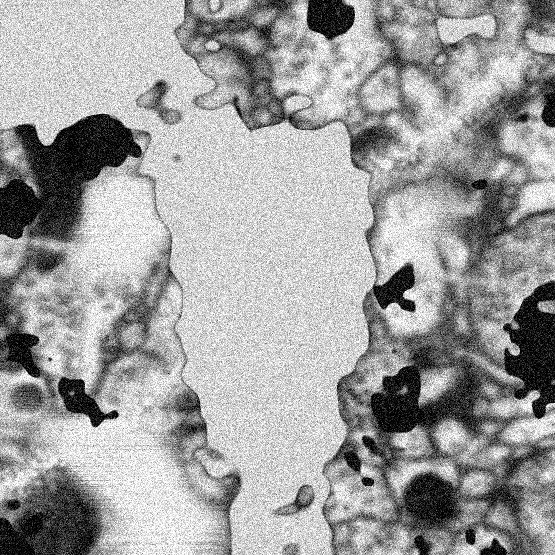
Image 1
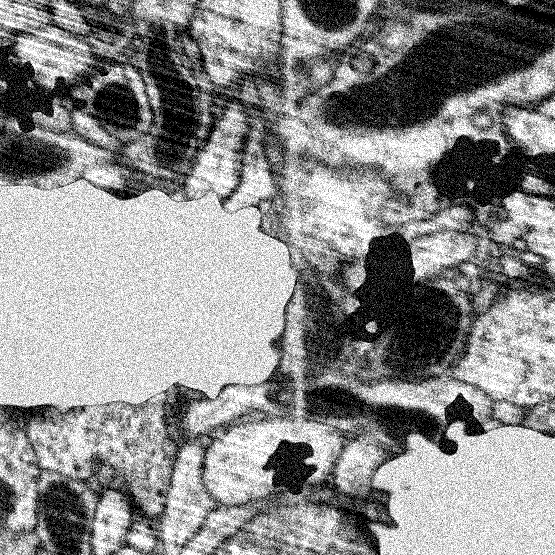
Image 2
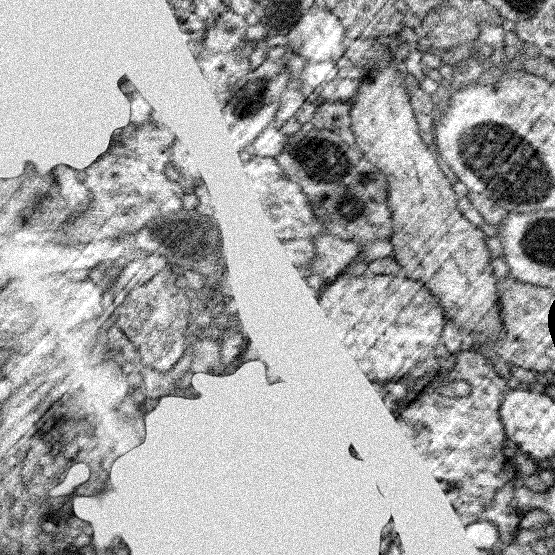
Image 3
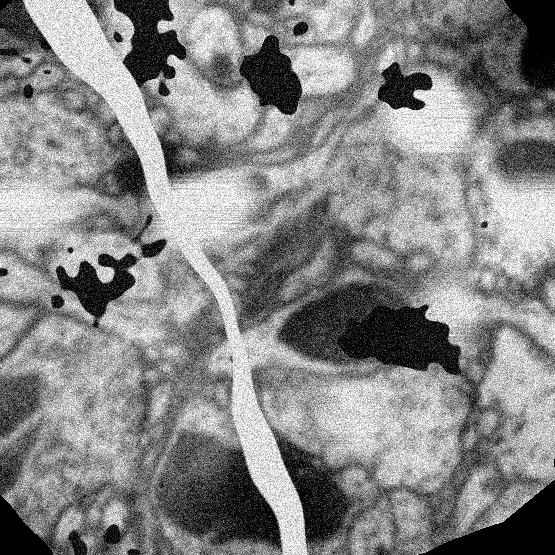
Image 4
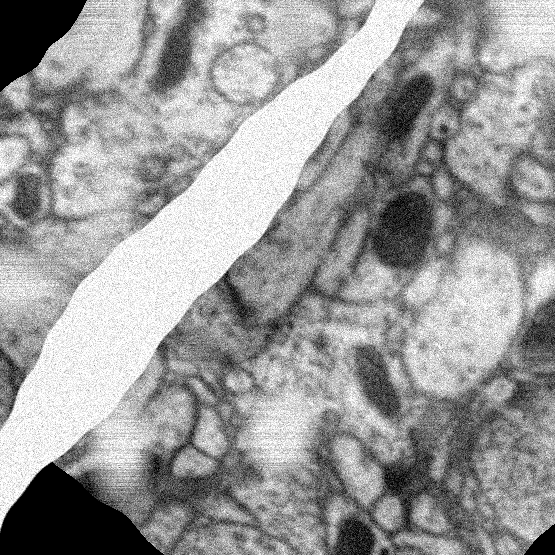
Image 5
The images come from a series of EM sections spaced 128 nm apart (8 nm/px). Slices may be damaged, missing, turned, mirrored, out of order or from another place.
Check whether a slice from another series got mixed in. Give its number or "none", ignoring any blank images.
3

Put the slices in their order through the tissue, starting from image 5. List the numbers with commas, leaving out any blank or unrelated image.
5, 1, 2, 4

